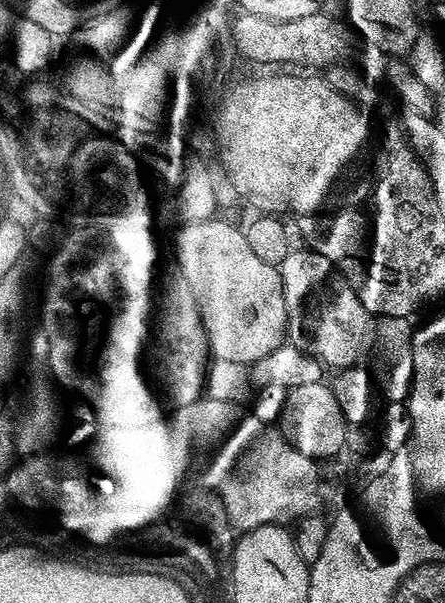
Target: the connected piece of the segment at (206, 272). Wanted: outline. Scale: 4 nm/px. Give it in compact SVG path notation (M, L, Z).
M214 216L202 222L184 223L176 231L175 261L191 288L191 296L195 296L210 355L249 366L286 341L288 316L283 280L278 267L259 260L251 252L240 225L232 226L219 219Z

